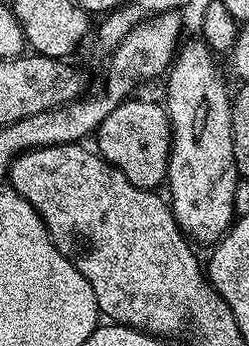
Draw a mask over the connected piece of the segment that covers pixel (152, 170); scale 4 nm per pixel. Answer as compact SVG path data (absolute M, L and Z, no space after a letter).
M130 97L120 103L99 125L95 132L95 150L102 159L117 167L131 181L131 185L157 189L166 182L169 173L169 150L173 148L173 128L169 115L160 102L148 103L145 99Z

